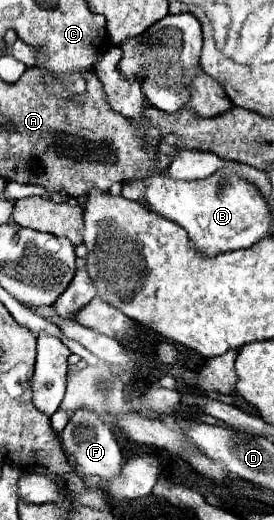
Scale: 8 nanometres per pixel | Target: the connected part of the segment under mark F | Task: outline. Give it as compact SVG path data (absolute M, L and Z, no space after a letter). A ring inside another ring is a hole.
M89 407L77 409L69 417L69 423L65 425L63 435L61 435L61 443L63 443L65 453L75 459L77 471L81 471L85 475L99 475L103 481L107 481L113 475L117 475L121 469L123 459L121 459L121 449L119 449L115 435L111 433L109 427L105 427L105 423L99 419L99 415L95 411L91 411Z

